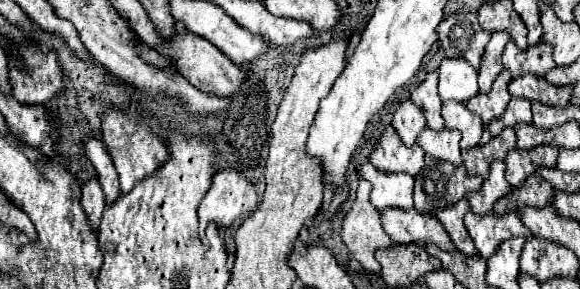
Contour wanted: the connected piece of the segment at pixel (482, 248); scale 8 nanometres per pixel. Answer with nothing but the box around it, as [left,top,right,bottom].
[465,211,533,259]

